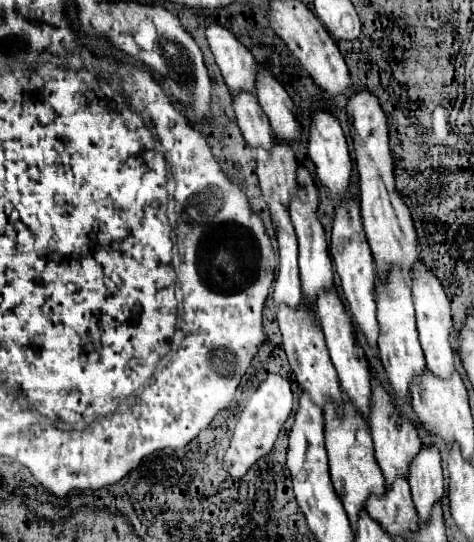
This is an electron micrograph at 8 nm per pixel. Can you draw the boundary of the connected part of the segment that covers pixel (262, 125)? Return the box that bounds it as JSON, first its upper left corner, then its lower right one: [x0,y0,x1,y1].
[232,94,272,148]

